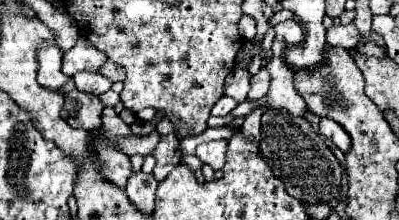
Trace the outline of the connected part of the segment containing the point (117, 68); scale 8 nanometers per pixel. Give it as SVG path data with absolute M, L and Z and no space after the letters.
M107 61L101 69L99 69L101 75L105 75L107 79L111 81L123 81L125 79L125 69L121 65L115 65L113 61Z

